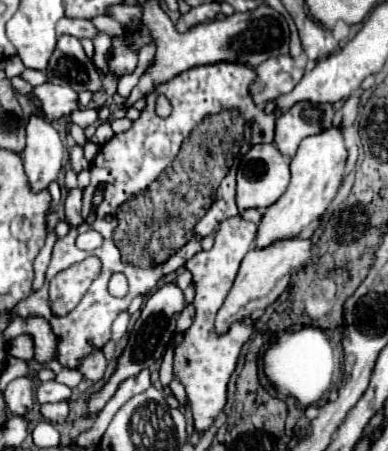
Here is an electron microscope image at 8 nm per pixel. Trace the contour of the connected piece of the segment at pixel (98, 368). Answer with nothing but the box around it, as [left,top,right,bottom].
[77,348,107,382]

